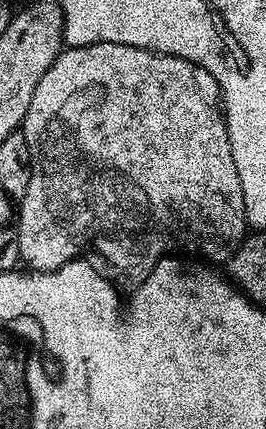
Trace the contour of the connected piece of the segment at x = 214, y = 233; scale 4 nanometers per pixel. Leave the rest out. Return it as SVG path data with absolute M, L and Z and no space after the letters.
M102 42L101 44L87 44L85 48L65 47L57 60L50 66L50 70L46 70L46 74L42 74L42 82L38 82L38 86L34 90L34 99L30 102L30 110L26 110L26 118L22 125L22 131L26 142L30 146L30 154L32 155L32 177L30 178L30 190L26 190L23 200L18 204L18 220L20 216L20 228L16 232L16 237L20 243L20 258L21 261L31 271L34 272L56 272L66 262L77 259L81 255L80 252L84 247L93 248L98 255L104 260L109 260L110 263L116 264L117 268L125 272L133 282L139 282L154 270L154 266L159 260L163 260L165 256L175 253L177 250L176 243L179 242L182 247L188 252L193 252L193 257L203 258L205 261L213 262L212 260L221 260L227 262L231 260L236 247L244 241L246 233L249 231L250 225L246 218L246 206L242 198L242 182L238 182L238 170L234 166L234 154L232 147L228 141L228 125L224 122L224 113L222 111L222 101L220 98L220 87L214 78L214 74L210 74L205 68L199 68L197 64L192 64L188 60L184 60L180 56L163 56L160 52L151 52L145 48L138 46L122 46L114 42Z

